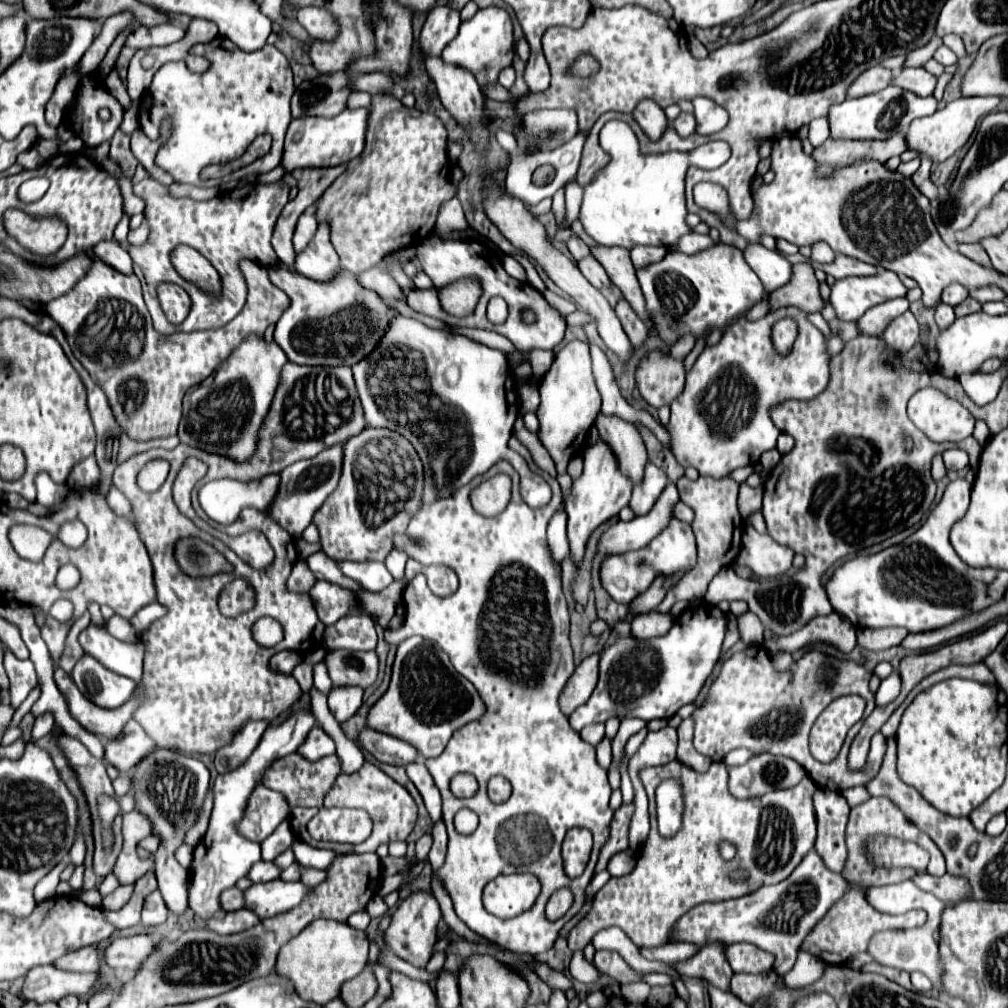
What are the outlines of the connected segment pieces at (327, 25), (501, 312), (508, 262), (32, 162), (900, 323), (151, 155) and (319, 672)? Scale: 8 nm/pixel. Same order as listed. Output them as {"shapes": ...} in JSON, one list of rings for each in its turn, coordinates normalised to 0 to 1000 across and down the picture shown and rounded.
{"shapes":[[[[303,7],[299,9],[299,15],[295,15],[295,21],[305,29],[309,37],[330,39],[334,35],[334,25],[330,23],[330,17],[320,9]]],[[[489,295],[483,304],[483,313],[488,320],[497,321],[504,313],[504,305],[496,295]]],[[[499,255],[499,265],[501,265],[501,269],[503,269],[507,275],[521,279],[521,269],[519,269],[519,265],[517,265],[509,255]]],[[[35,146],[23,150],[19,156],[17,156],[17,162],[23,166],[23,168],[37,168],[41,164],[41,154],[37,152]]],[[[904,309],[896,311],[894,314],[890,314],[886,320],[883,320],[877,328],[876,336],[886,346],[902,348],[912,336],[912,322],[904,313]]],[[[140,128],[132,130],[132,134],[130,134],[130,150],[132,150],[132,154],[136,156],[136,160],[146,168],[146,172],[148,172],[154,180],[158,180],[158,182],[162,182],[162,184],[168,184],[168,182],[172,182],[170,176],[168,176],[162,168],[158,168],[156,162],[154,162],[154,152],[156,152],[156,148],[158,148],[158,142],[156,142],[156,140],[148,140],[148,138],[142,134]]],[[[318,656],[318,658],[314,658],[314,660],[311,660],[311,678],[313,678],[313,682],[318,686],[318,688],[326,688],[328,686],[328,682],[330,682],[330,678],[328,678],[328,674],[326,674],[326,668],[324,668],[324,662],[322,662],[322,658]]]]}

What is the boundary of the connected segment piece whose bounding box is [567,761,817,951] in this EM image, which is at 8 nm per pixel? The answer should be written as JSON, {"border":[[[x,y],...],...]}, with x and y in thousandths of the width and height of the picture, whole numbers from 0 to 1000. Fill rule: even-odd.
{"border":[[[666,755],[662,759],[656,761],[640,761],[636,763],[636,775],[638,781],[642,785],[644,794],[644,810],[645,810],[645,825],[638,838],[638,842],[632,848],[632,858],[630,862],[620,868],[620,870],[606,870],[602,874],[602,878],[590,888],[588,894],[588,904],[584,904],[584,908],[580,908],[580,912],[576,912],[576,916],[572,916],[566,926],[564,926],[564,939],[566,943],[578,941],[592,924],[602,922],[602,920],[614,920],[620,924],[620,928],[632,938],[632,939],[656,939],[658,938],[658,926],[666,926],[668,918],[688,900],[695,898],[695,896],[713,896],[713,894],[721,894],[721,892],[731,892],[735,888],[747,886],[757,878],[765,878],[765,876],[773,876],[777,872],[781,872],[787,862],[795,856],[795,852],[805,844],[805,838],[809,836],[811,828],[810,809],[808,805],[807,785],[809,785],[809,777],[805,773],[797,773],[793,779],[785,781],[785,783],[775,783],[775,785],[765,785],[763,789],[751,791],[751,793],[731,793],[723,787],[721,775],[723,775],[723,767],[721,761],[717,757],[705,757],[705,761],[699,767],[691,767],[686,761],[680,761],[676,755]],[[662,771],[670,771],[678,777],[678,785],[680,785],[680,809],[678,809],[678,820],[676,824],[666,830],[666,832],[658,832],[654,828],[652,821],[652,808],[650,785],[652,779],[662,773]],[[719,832],[719,834],[727,834],[731,838],[731,848],[725,854],[717,854],[711,842],[711,836]],[[729,860],[739,860],[743,862],[743,876],[725,876],[723,874],[723,864]]]}

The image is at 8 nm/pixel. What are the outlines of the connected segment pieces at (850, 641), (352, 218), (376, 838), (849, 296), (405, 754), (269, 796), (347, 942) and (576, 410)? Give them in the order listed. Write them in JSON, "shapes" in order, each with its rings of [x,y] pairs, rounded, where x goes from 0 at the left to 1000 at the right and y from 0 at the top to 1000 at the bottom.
{"shapes":[[[[820,610],[820,612],[809,612],[805,614],[795,626],[789,626],[787,630],[773,632],[769,638],[759,636],[759,642],[763,648],[771,646],[791,646],[807,636],[818,636],[834,644],[836,648],[842,648],[850,638],[850,624],[842,618],[842,614],[834,610]]],[[[370,94],[362,148],[344,162],[344,168],[326,184],[314,201],[314,217],[326,217],[328,241],[338,257],[338,265],[356,273],[374,263],[384,251],[402,243],[416,243],[426,235],[432,223],[434,207],[439,199],[451,195],[453,186],[445,178],[443,130],[436,116],[406,108],[390,94]]],[[[362,757],[354,767],[348,769],[336,769],[330,777],[330,781],[324,785],[322,789],[322,801],[358,801],[362,803],[368,813],[370,813],[370,826],[368,830],[358,836],[358,838],[332,838],[332,836],[318,836],[313,834],[307,826],[305,826],[305,816],[309,811],[313,811],[314,803],[305,803],[305,801],[291,801],[289,809],[287,809],[287,816],[289,822],[293,826],[293,830],[297,834],[303,834],[311,840],[320,840],[320,842],[332,842],[336,846],[368,846],[372,844],[378,836],[386,836],[392,832],[404,832],[404,828],[410,824],[412,814],[414,814],[414,799],[410,795],[410,791],[406,789],[406,785],[396,779],[392,773],[388,773],[384,767],[380,767],[376,761],[372,761],[370,757]]],[[[884,269],[866,275],[838,275],[824,285],[822,301],[836,318],[850,318],[856,311],[886,295],[898,295],[900,285]]],[[[362,723],[356,733],[358,733],[360,741],[366,747],[370,747],[370,751],[378,757],[404,761],[406,757],[416,753],[416,745],[410,739],[406,739],[394,731],[386,731],[382,727],[376,727],[372,723]]],[[[257,779],[247,793],[243,811],[237,816],[237,824],[245,832],[261,836],[285,809],[287,799],[283,799],[281,789]]],[[[314,912],[295,930],[291,930],[283,939],[279,939],[275,949],[275,965],[289,971],[301,991],[322,997],[326,991],[336,987],[336,981],[344,971],[356,967],[362,961],[364,941],[366,932],[362,924],[350,922],[348,918],[330,912]]],[[[578,338],[563,340],[549,356],[547,366],[535,380],[537,400],[533,406],[533,414],[537,420],[535,436],[551,457],[555,469],[561,469],[561,463],[568,451],[572,451],[580,443],[582,430],[590,420],[596,404],[596,390],[590,382],[590,372],[586,366],[584,342]]]]}

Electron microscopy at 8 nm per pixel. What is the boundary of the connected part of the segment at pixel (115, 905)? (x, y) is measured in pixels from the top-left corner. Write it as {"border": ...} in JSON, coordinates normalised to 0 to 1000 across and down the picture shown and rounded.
{"border":[[[116,880],[110,888],[102,892],[102,900],[106,904],[118,904],[122,900],[122,880]]]}

